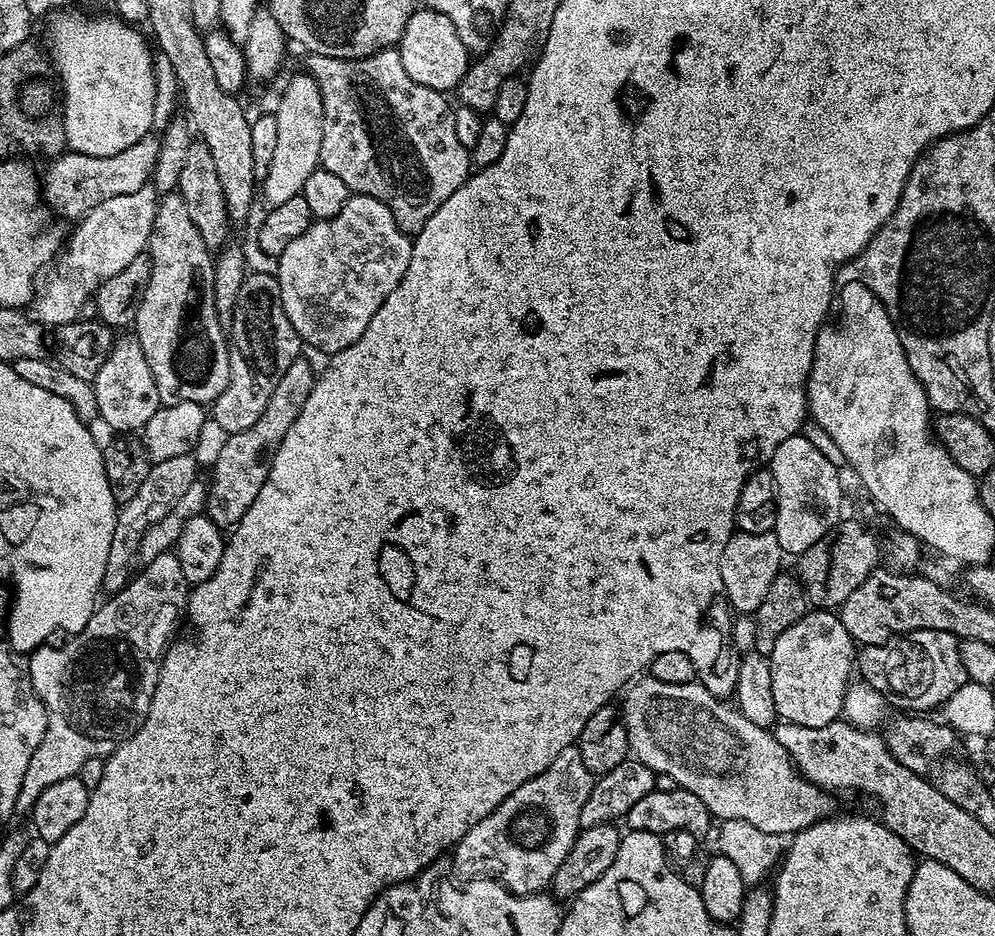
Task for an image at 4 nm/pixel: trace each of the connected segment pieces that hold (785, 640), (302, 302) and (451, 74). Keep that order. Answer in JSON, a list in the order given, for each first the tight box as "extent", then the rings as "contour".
[{"extent":[770,610,857,726],"contour":[[[809,610],[801,620],[782,630],[770,657],[777,717],[798,726],[826,726],[841,719],[848,675],[853,675],[857,652],[852,636],[832,610]]]},{"extent":[274,195,413,354],"contour":[[[349,195],[346,206],[334,218],[313,219],[312,224],[275,261],[274,275],[282,290],[282,310],[290,318],[290,326],[300,335],[301,341],[320,352],[335,354],[346,350],[370,326],[370,318],[378,314],[378,306],[390,298],[394,286],[402,282],[406,266],[410,266],[413,237],[394,222],[394,214],[378,198]]]},{"extent":[398,7,470,94],"contour":[[[421,7],[413,12],[410,22],[406,22],[406,30],[398,47],[402,66],[406,66],[406,74],[410,74],[414,82],[430,86],[445,94],[455,89],[466,74],[470,63],[470,53],[466,50],[466,46],[462,46],[462,38],[458,38],[454,22],[450,22],[446,14],[438,14],[433,8]]]}]

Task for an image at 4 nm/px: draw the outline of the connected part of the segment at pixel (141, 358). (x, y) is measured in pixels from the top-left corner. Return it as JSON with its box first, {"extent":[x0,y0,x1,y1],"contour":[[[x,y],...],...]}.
{"extent":[92,334,162,434],"contour":[[[124,334],[128,336],[124,336],[115,341],[112,345],[111,351],[108,352],[108,356],[102,362],[102,370],[98,370],[98,374],[94,379],[92,379],[92,388],[94,390],[94,397],[97,399],[97,410],[99,412],[99,419],[101,421],[105,420],[106,423],[109,424],[110,427],[113,428],[113,433],[116,434],[136,434],[139,433],[145,426],[146,422],[150,422],[150,418],[154,418],[154,414],[162,407],[162,401],[160,395],[158,394],[158,382],[154,382],[154,373],[150,370],[150,362],[146,362],[146,354],[142,352],[142,342],[138,342],[138,338],[135,334]]]}

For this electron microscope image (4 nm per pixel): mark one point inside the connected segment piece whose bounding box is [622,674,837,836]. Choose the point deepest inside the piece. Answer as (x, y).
(739, 769)

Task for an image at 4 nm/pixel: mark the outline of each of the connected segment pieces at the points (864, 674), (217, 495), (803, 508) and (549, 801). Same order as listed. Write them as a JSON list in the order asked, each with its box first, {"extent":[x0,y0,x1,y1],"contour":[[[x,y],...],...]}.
[{"extent":[858,630,969,714],"contour":[[[914,630],[904,632],[900,636],[891,636],[881,644],[866,644],[858,652],[858,676],[859,679],[870,685],[878,694],[884,697],[889,705],[892,704],[896,710],[907,710],[912,714],[924,714],[929,710],[942,706],[951,698],[962,685],[969,683],[966,674],[966,666],[962,662],[960,653],[961,641],[950,632],[942,630]]]},{"extent":[206,358,317,530],"contour":[[[307,358],[290,362],[290,370],[286,374],[282,374],[278,386],[274,386],[274,394],[270,394],[270,402],[266,402],[266,410],[262,410],[258,422],[254,422],[254,426],[246,426],[246,430],[231,433],[225,439],[228,441],[221,446],[220,453],[216,456],[216,465],[212,468],[216,477],[213,478],[212,484],[210,480],[210,491],[206,505],[207,516],[220,529],[231,530],[235,528],[237,522],[242,518],[242,514],[246,514],[246,510],[250,510],[250,502],[254,502],[254,498],[258,498],[258,490],[262,490],[262,486],[272,469],[274,454],[278,450],[278,446],[282,446],[282,438],[286,438],[286,430],[290,430],[290,426],[294,426],[294,418],[298,418],[298,414],[302,414],[302,406],[306,402],[306,398],[310,398],[310,390],[316,385],[317,379],[317,369],[312,369],[312,364]]]},{"extent":[770,434,844,558],"contour":[[[797,434],[786,438],[778,450],[774,450],[770,461],[770,471],[776,487],[776,527],[778,546],[782,546],[785,557],[799,558],[814,542],[818,542],[826,533],[841,523],[840,507],[844,504],[844,488],[840,485],[841,469],[822,450],[818,450],[804,435]]]},{"extent":[451,747,594,896],"contour":[[[579,747],[562,750],[562,754],[558,754],[550,766],[546,766],[546,770],[528,782],[522,782],[522,786],[518,786],[494,811],[486,814],[482,822],[474,825],[461,838],[451,853],[451,871],[460,878],[499,880],[516,896],[543,893],[551,885],[558,866],[562,866],[562,858],[566,858],[566,854],[570,854],[570,846],[574,846],[576,833],[581,829],[582,806],[586,806],[586,798],[590,798],[593,783],[594,777],[590,770],[586,770],[586,762],[582,762]]]}]

